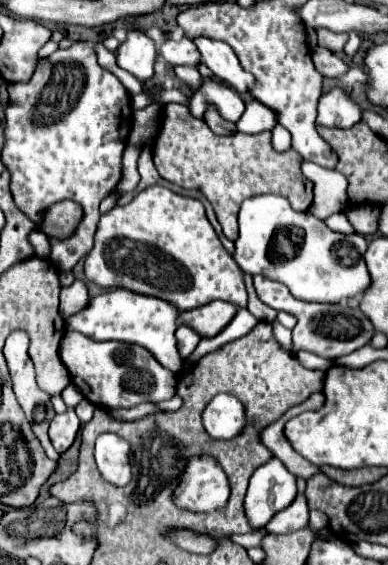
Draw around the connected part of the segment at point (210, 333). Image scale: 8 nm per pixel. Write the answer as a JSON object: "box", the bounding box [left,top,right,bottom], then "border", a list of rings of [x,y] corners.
{"box":[178,303,236,337],"border":[[[208,303],[196,311],[184,311],[178,315],[178,323],[192,327],[200,337],[214,337],[222,327],[230,323],[236,307],[230,303]]]}

